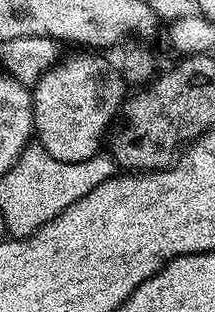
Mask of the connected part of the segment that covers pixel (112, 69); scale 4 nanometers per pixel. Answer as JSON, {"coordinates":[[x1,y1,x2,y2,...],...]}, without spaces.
{"coordinates":[[78,54,82,55,74,55,63,63,55,62,32,88,33,134,44,150,56,157,56,161,69,163,88,161,88,157,103,150,102,138,105,135,107,138,124,102,124,82,119,68,102,56,105,54]]}

